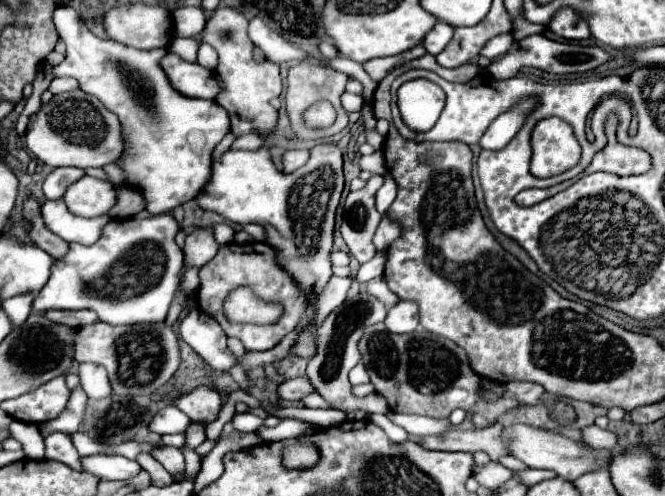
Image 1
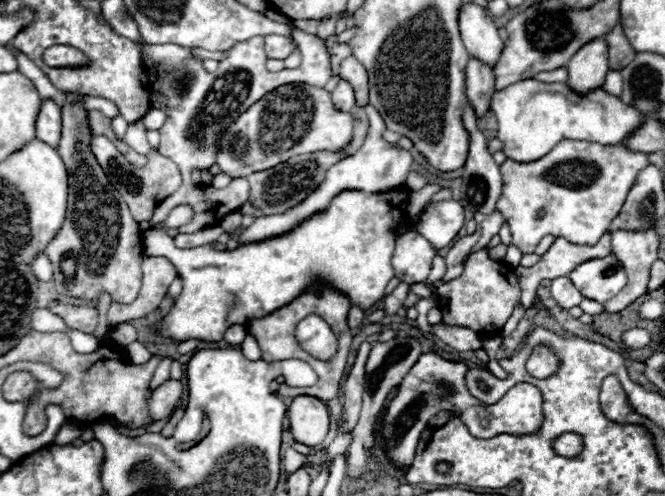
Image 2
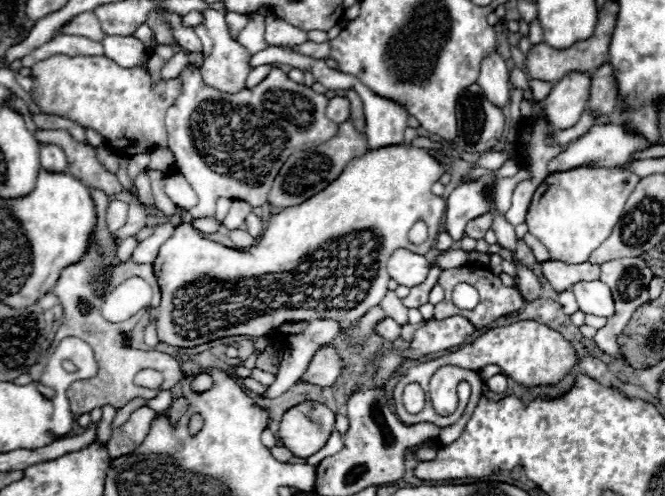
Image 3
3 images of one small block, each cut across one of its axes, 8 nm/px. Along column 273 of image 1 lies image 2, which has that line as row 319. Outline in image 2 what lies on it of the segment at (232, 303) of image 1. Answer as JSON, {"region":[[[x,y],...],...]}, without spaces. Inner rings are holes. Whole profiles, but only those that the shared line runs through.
{"region":[[[316,314],[306,316],[296,326],[296,340],[304,350],[320,360],[332,358],[338,348],[334,332]]]}

